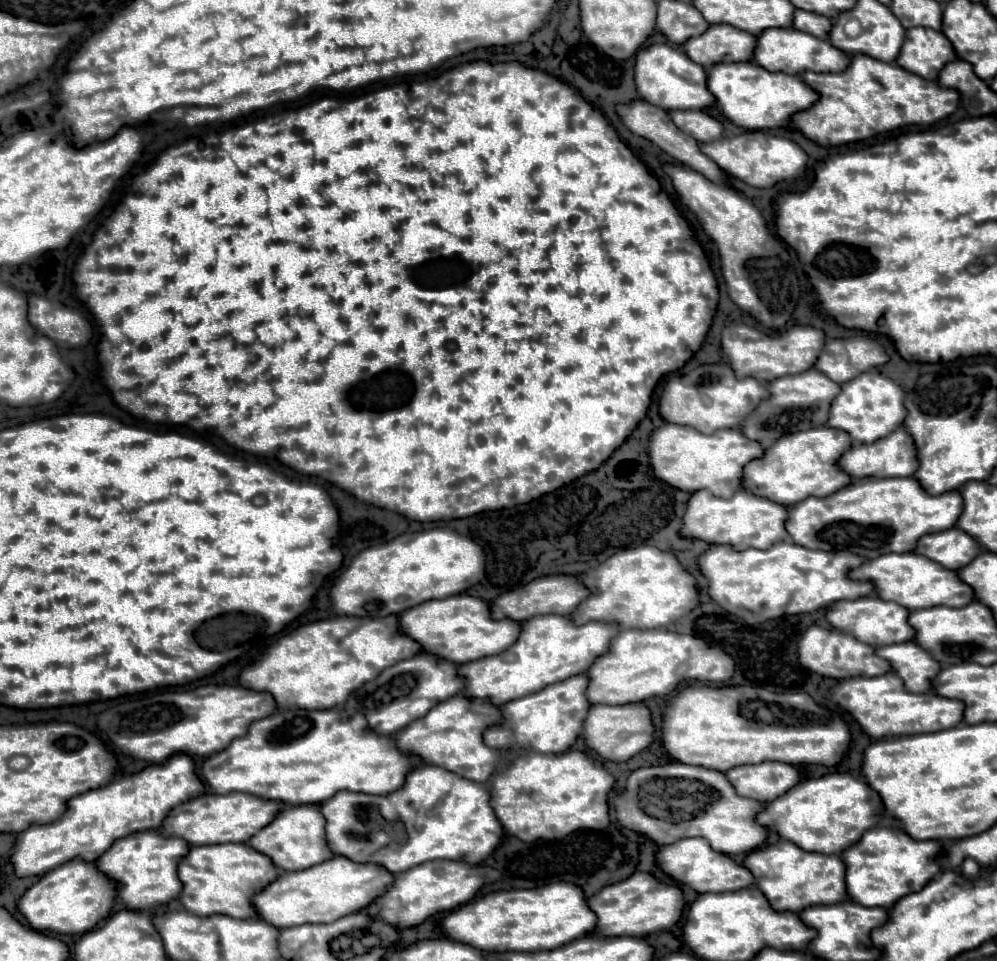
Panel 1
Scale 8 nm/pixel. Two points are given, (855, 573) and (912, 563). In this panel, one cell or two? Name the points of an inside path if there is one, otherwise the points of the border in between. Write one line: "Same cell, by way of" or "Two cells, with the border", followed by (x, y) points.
Same cell, by way of (875, 564)

